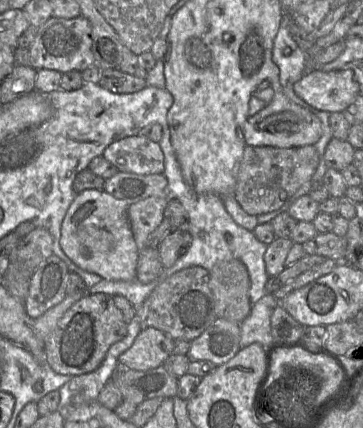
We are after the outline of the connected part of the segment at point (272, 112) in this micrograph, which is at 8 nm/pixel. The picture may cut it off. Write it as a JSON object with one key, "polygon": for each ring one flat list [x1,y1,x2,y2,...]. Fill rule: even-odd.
{"polygon":[[272,87,275,91,274,97,272,101,264,107,262,110,257,112,256,114,249,116,248,119,246,120,244,127,243,127,243,134,244,134,244,140,246,145,249,146,257,146,257,147,275,147,275,148,292,148,292,147,302,147,306,145,314,145,322,136,322,125,320,119,311,113,309,110,299,106,298,104,294,103,291,101,283,92,283,87,282,89,276,90,274,87]]}

